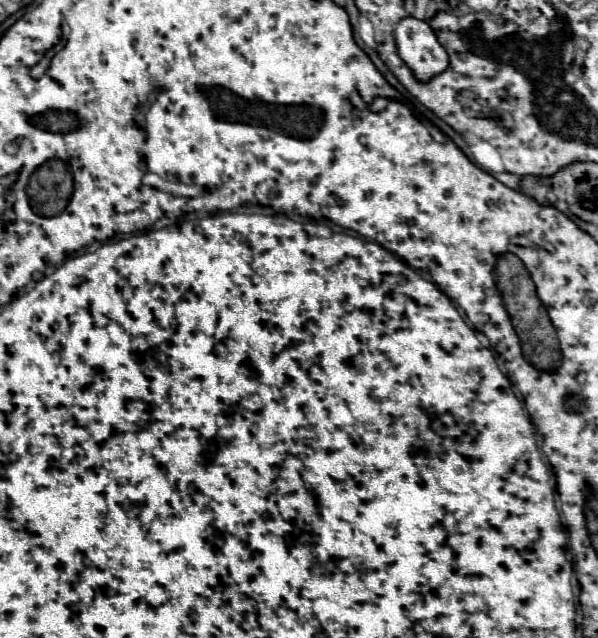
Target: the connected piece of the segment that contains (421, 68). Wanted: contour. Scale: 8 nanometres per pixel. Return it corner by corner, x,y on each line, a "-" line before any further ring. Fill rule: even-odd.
411,16
403,18
395,28
395,40
399,56
421,82
447,68
447,52
437,42
427,22

